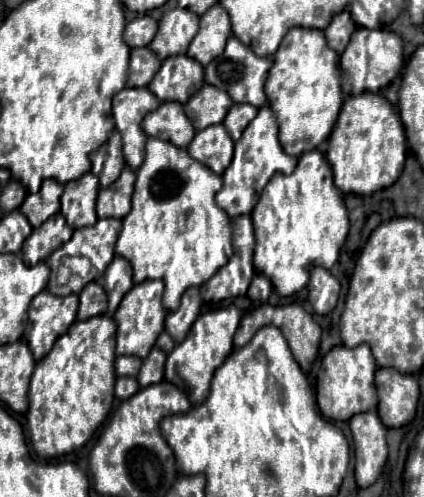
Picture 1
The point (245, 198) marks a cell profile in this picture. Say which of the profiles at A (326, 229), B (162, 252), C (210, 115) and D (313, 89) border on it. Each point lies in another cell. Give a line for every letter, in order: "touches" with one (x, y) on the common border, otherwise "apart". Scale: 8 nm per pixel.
A: touches (270, 179)
B: touches (217, 204)
C: apart
D: touches (278, 133)

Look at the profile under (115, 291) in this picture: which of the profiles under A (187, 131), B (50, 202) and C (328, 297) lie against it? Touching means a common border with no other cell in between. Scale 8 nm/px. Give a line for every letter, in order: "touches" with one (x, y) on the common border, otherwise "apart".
A: apart
B: apart
C: apart

